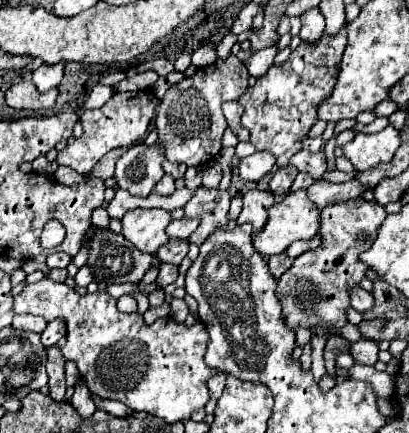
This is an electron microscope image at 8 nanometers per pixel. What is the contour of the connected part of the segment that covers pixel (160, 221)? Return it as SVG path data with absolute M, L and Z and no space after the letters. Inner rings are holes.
M130 210L122 218L122 236L130 240L138 250L156 254L156 250L168 242L166 226L172 222L166 210Z

